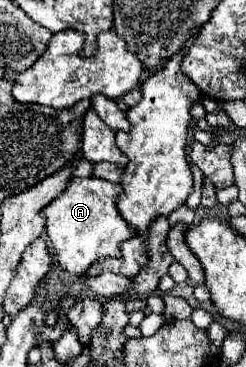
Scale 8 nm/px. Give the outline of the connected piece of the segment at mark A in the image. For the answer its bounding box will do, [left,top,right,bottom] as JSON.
[43,176,133,276]

